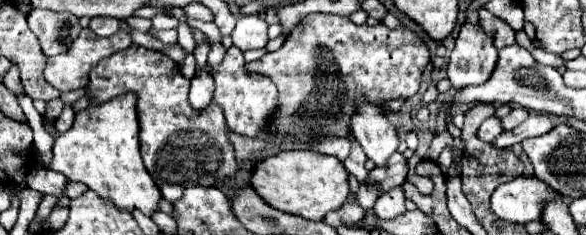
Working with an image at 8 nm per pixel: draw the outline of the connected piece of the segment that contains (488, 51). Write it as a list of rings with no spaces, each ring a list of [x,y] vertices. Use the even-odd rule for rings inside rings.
[[[464,23],[448,61],[448,79],[456,89],[466,85],[480,85],[488,81],[496,59],[498,51],[492,43],[492,37],[486,35],[480,25],[474,27]]]

